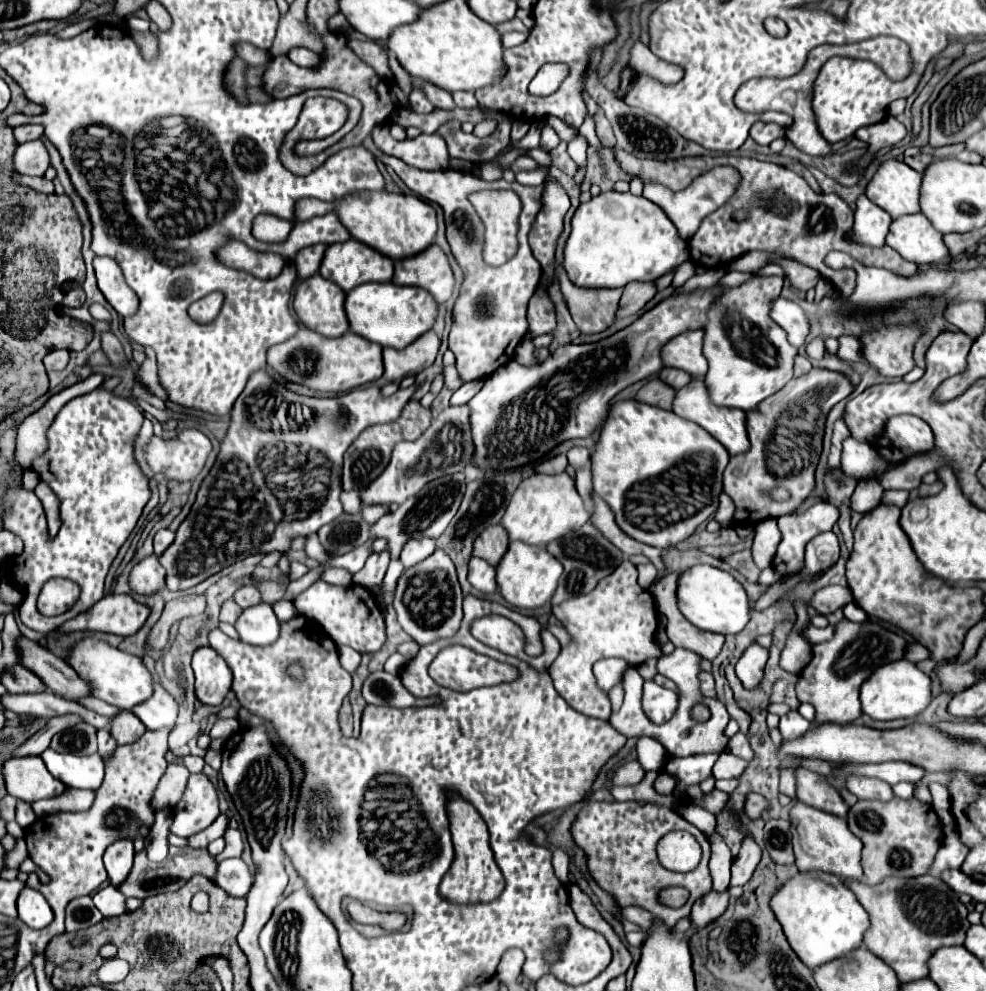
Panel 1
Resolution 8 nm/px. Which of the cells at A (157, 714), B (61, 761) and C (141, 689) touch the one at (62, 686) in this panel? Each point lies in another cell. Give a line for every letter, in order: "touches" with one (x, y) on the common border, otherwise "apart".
A: apart
B: apart
C: touches (80, 675)

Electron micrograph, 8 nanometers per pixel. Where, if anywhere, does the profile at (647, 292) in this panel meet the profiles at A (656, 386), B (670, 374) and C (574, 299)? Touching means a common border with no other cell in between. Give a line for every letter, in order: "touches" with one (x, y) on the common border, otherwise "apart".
A: apart
B: apart
C: touches (618, 302)

